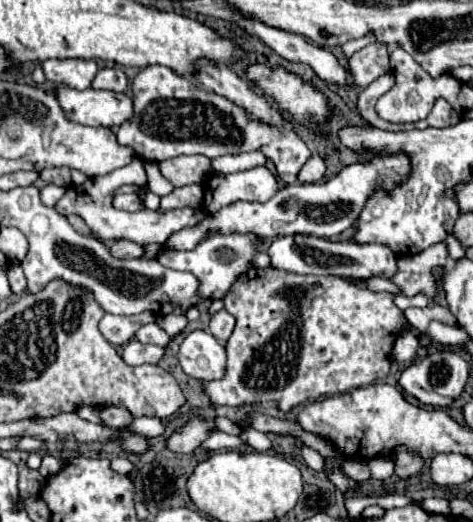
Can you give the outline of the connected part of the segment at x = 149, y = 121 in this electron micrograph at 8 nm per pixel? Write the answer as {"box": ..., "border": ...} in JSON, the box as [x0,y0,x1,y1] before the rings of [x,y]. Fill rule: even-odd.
{"box":[116,65,312,183],"border":[[[150,65],[132,79],[134,115],[116,133],[120,145],[132,147],[144,161],[164,161],[178,155],[236,155],[262,151],[274,161],[284,183],[296,183],[302,165],[312,157],[308,145],[296,133],[280,133],[258,121],[248,121],[246,113],[226,97],[202,91],[194,81],[184,79],[172,69]]]}

